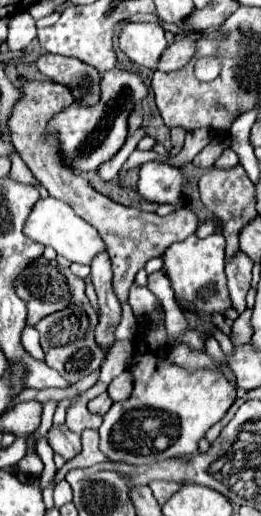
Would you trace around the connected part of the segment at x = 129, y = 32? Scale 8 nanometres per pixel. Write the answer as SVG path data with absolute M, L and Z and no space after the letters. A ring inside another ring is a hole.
M122 23L118 47L128 55L130 61L156 69L160 55L168 47L164 31L158 25L150 23Z

